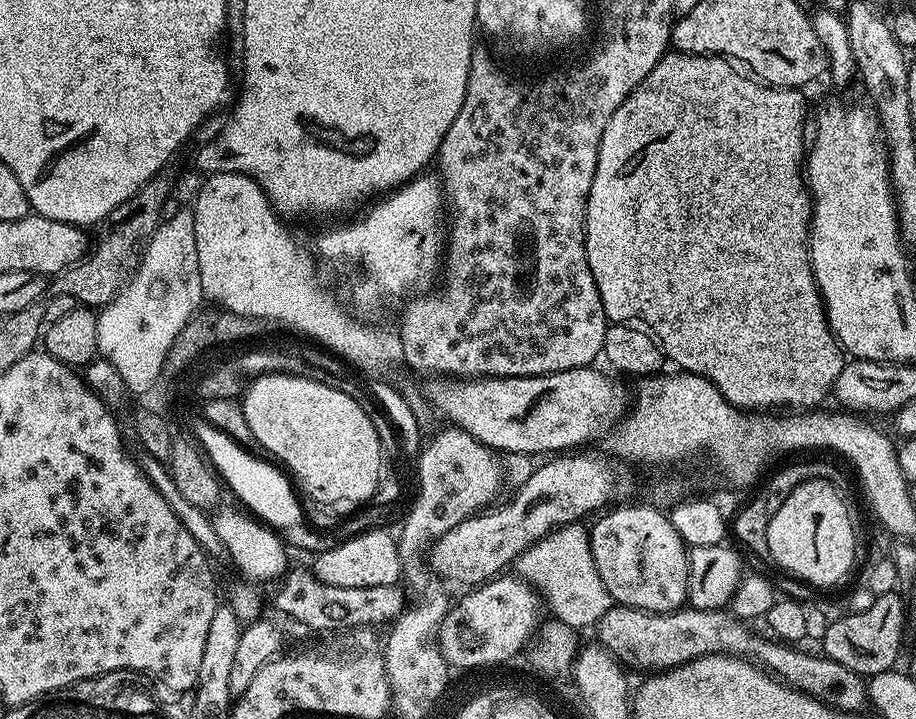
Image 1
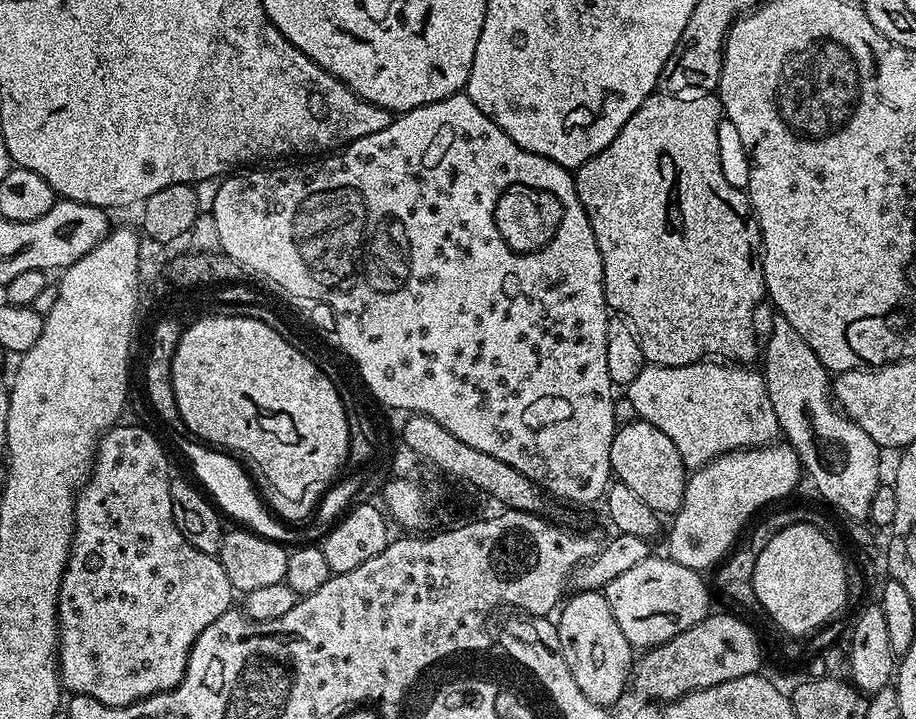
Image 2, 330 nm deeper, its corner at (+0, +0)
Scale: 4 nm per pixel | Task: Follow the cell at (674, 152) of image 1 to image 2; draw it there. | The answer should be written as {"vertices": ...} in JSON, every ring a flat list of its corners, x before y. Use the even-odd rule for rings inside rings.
{"vertices":[[657,91,655,94,646,97,642,102,642,106,638,106,638,110,634,110,632,117,626,122,626,126,622,126,622,130,618,130,618,134,614,138,614,142,610,142,610,146,603,148,598,154,594,154,594,158,590,158,582,167,575,169,574,179,576,182,576,193,582,202,582,206,586,210,586,218,590,222,590,226,594,230,594,238,598,242,598,250,602,254,602,270,604,271,604,297,608,303,609,309,617,317,628,321,628,324,636,331,638,338,638,346,642,346,642,354,645,361,658,366,686,366,687,364,696,364,699,360,707,360,709,358,719,358,724,362,735,362,741,366,751,365,752,359,758,356,758,336,756,340,756,332,752,329,752,323,756,320,756,307,760,303,765,303,766,293,764,291,764,261,762,259,762,249,760,246,760,227,756,221,756,214,752,211,752,204,748,201,748,193,743,187,735,188,728,181,728,176,724,173,724,164,720,161,720,120,722,124,722,109,720,107,720,98,716,94,692,94,685,98,680,94,669,94]]}

